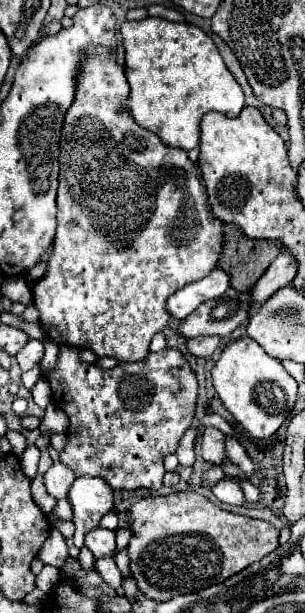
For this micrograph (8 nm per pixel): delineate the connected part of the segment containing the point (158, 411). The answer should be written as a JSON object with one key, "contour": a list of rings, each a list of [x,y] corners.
{"contour":[[[61,347],[59,349],[59,361],[53,369],[47,371],[45,379],[49,381],[51,385],[51,391],[53,391],[53,401],[59,409],[63,409],[67,415],[69,415],[69,431],[67,431],[67,445],[65,449],[61,451],[61,463],[67,465],[77,477],[81,475],[95,475],[95,477],[103,477],[113,489],[151,489],[151,491],[157,491],[161,485],[163,485],[163,475],[165,475],[165,467],[163,467],[163,461],[169,453],[175,453],[177,445],[179,445],[179,439],[183,437],[183,433],[191,427],[193,423],[193,415],[195,415],[195,407],[197,407],[197,377],[195,373],[191,371],[187,359],[177,351],[177,349],[163,349],[159,353],[149,353],[147,359],[143,363],[121,363],[117,365],[115,369],[101,369],[99,365],[95,363],[87,363],[87,361],[81,361],[79,359],[79,349],[75,347]]]}

